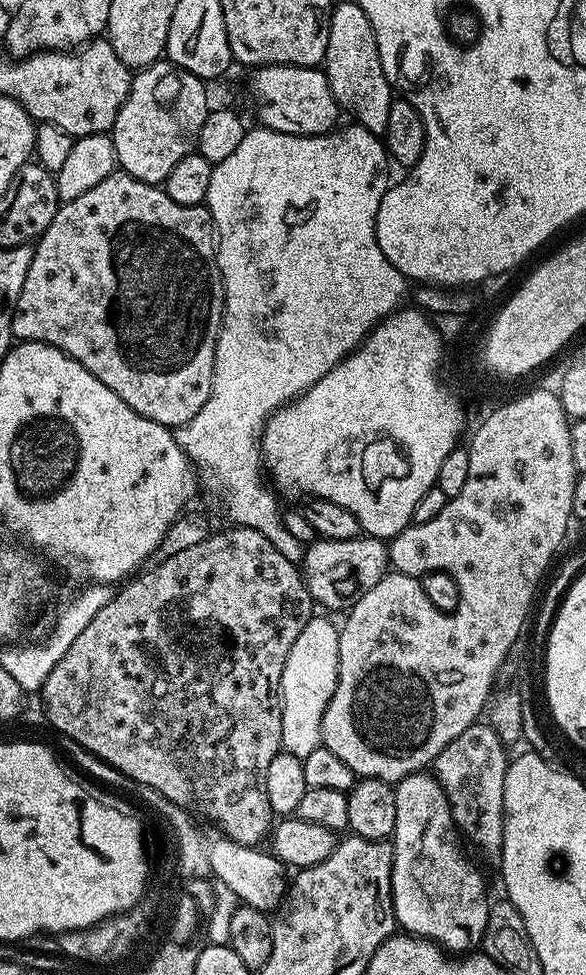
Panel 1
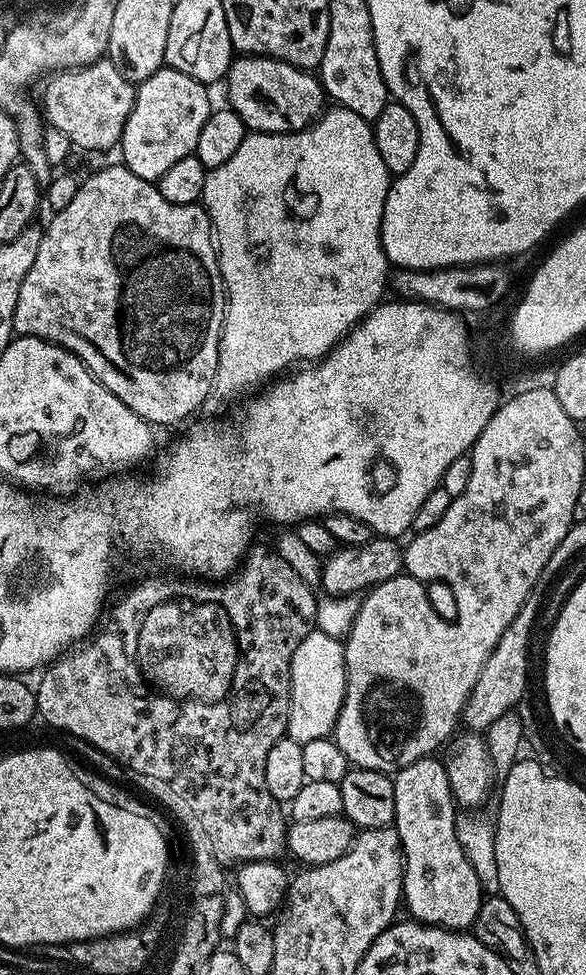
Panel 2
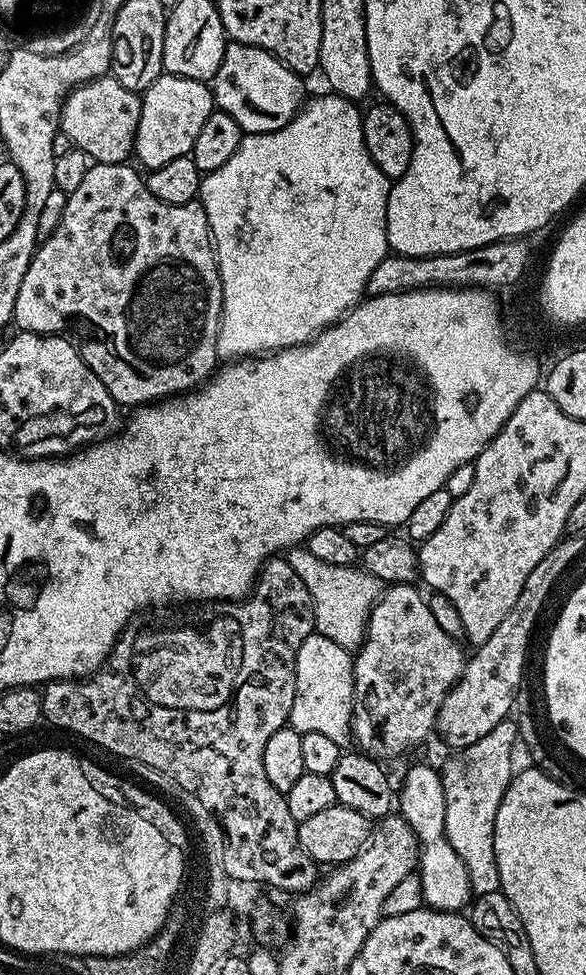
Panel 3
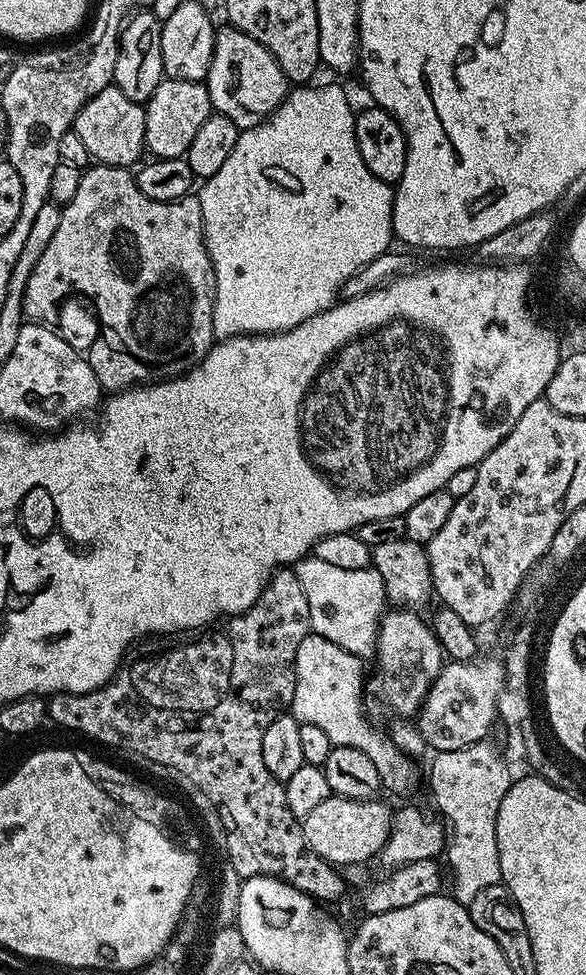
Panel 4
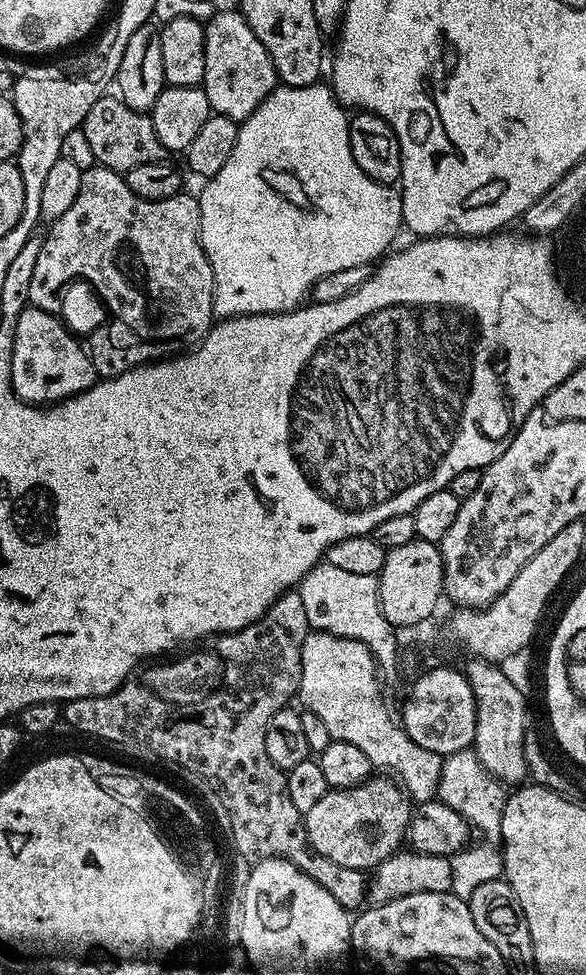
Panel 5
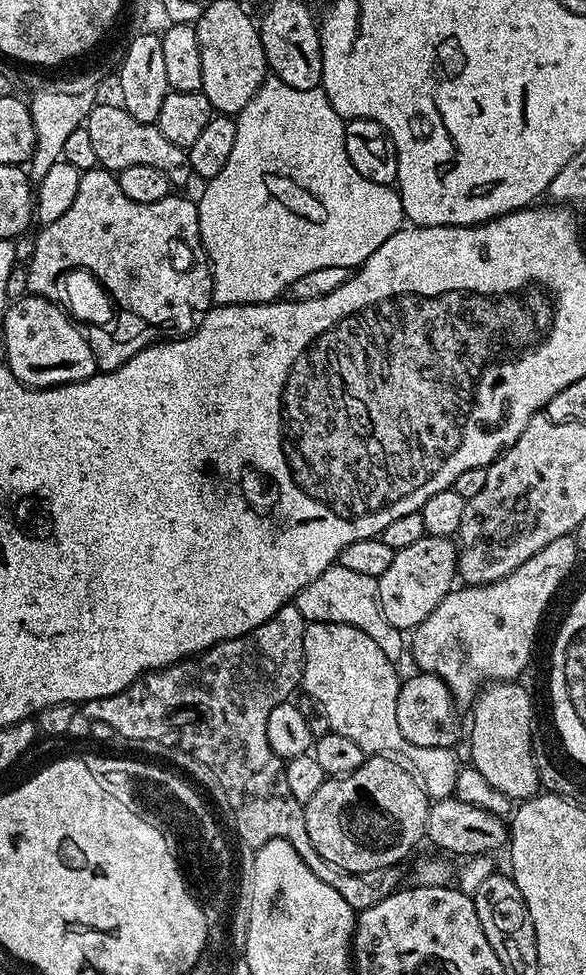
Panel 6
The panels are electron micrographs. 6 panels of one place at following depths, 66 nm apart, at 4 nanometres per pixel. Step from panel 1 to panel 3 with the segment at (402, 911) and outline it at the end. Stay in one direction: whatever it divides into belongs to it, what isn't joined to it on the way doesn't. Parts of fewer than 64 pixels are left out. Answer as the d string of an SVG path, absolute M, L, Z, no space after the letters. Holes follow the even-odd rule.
M416 764L398 784L398 812L404 821L414 830L420 843L420 892L424 895L423 903L439 912L460 912L469 907L473 899L470 875L466 863L458 856L457 851L446 836L446 798L443 794L440 772L428 764Z

